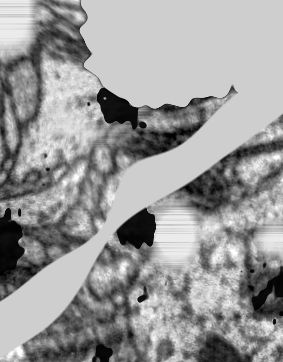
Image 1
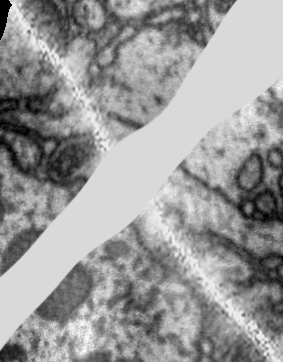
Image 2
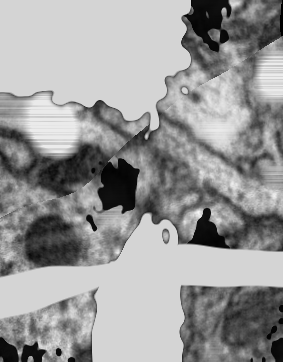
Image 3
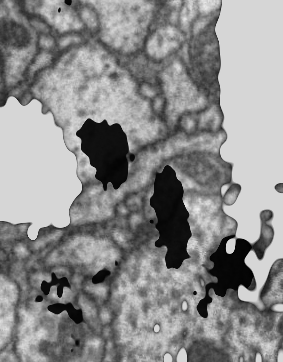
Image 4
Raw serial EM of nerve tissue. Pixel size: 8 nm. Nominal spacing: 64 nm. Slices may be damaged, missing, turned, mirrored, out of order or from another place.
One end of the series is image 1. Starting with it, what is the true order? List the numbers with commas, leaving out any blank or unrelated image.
1, 3, 2, 4

